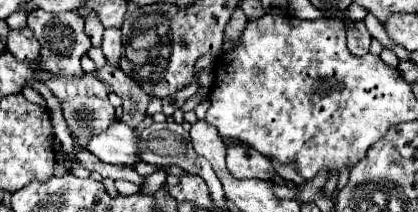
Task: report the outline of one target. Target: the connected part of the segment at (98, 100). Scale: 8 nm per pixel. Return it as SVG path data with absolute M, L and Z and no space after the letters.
M35 69L35 77L39 77L39 81L45 83L53 91L53 95L61 101L63 117L67 119L71 131L77 135L81 147L85 147L89 133L107 129L109 123L115 119L115 109L107 99L107 87L93 73L85 73L85 77L55 77L45 69Z

